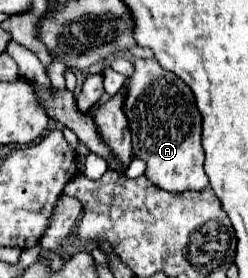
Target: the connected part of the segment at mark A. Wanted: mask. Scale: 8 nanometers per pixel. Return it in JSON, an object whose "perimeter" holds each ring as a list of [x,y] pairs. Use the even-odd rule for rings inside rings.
{"perimeter":[[[134,58],[132,64],[136,70],[128,80],[128,98],[124,104],[132,130],[132,154],[148,164],[146,176],[162,190],[184,192],[206,188],[208,176],[202,168],[204,150],[200,146],[202,118],[192,90],[156,60]]]}

